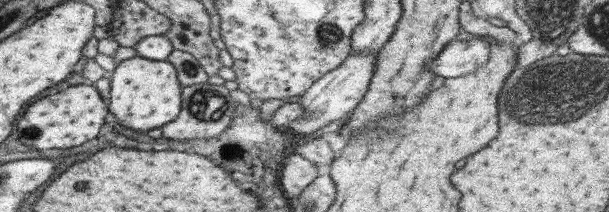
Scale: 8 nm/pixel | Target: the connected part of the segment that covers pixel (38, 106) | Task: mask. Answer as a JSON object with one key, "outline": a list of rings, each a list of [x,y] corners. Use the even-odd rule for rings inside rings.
{"outline":[[[77,84],[31,103],[17,121],[17,131],[23,135],[23,141],[35,149],[69,149],[93,139],[99,133],[105,115],[107,107],[95,87]]]}

